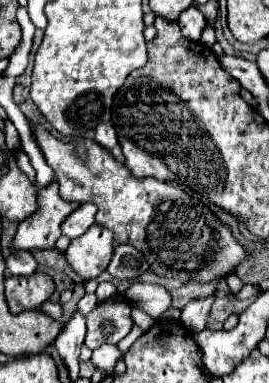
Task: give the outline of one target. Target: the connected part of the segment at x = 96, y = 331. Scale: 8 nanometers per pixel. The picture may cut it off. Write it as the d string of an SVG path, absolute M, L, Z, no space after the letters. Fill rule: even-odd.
M123 295L97 303L97 307L87 315L85 345L97 349L103 343L119 343L133 327L131 309L131 303Z

